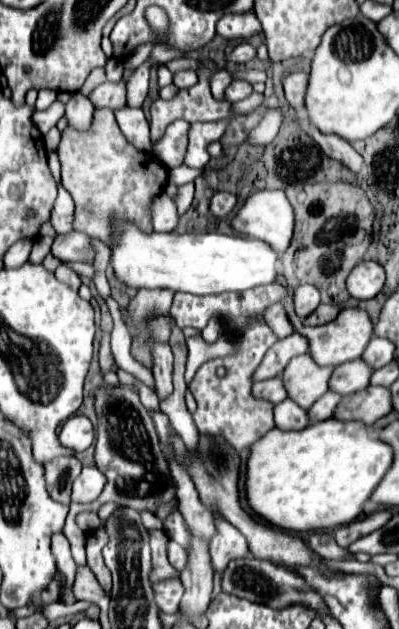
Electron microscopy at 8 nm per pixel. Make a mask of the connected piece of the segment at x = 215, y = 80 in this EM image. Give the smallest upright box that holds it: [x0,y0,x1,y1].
[211,68,231,100]

